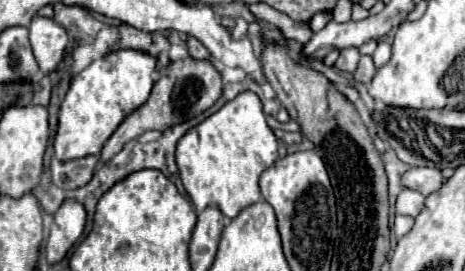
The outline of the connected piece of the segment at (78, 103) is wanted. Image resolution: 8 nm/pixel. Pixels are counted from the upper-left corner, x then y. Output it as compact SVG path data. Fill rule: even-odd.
M119 49L113 51L107 59L93 61L79 75L75 75L59 109L59 125L53 141L55 155L61 161L99 155L105 141L113 135L121 121L149 99L155 65L157 57L145 51Z

